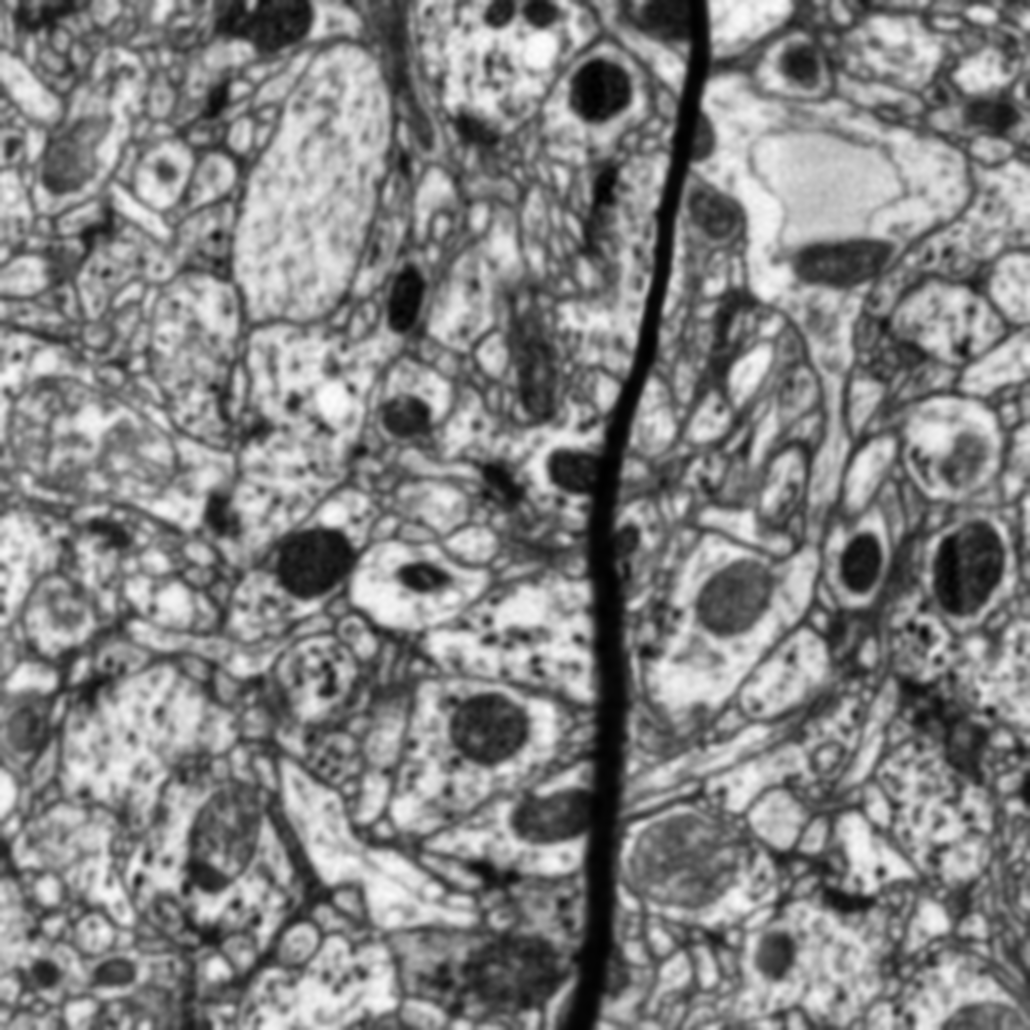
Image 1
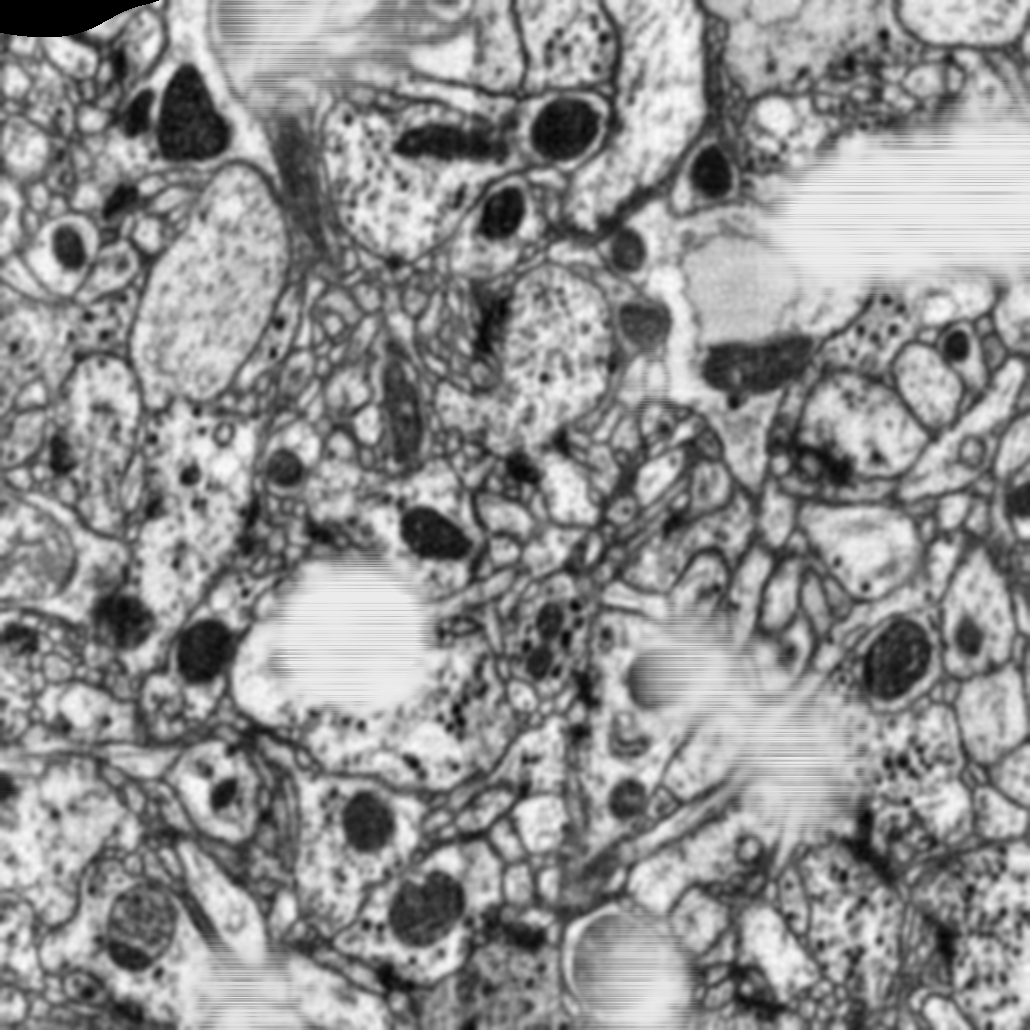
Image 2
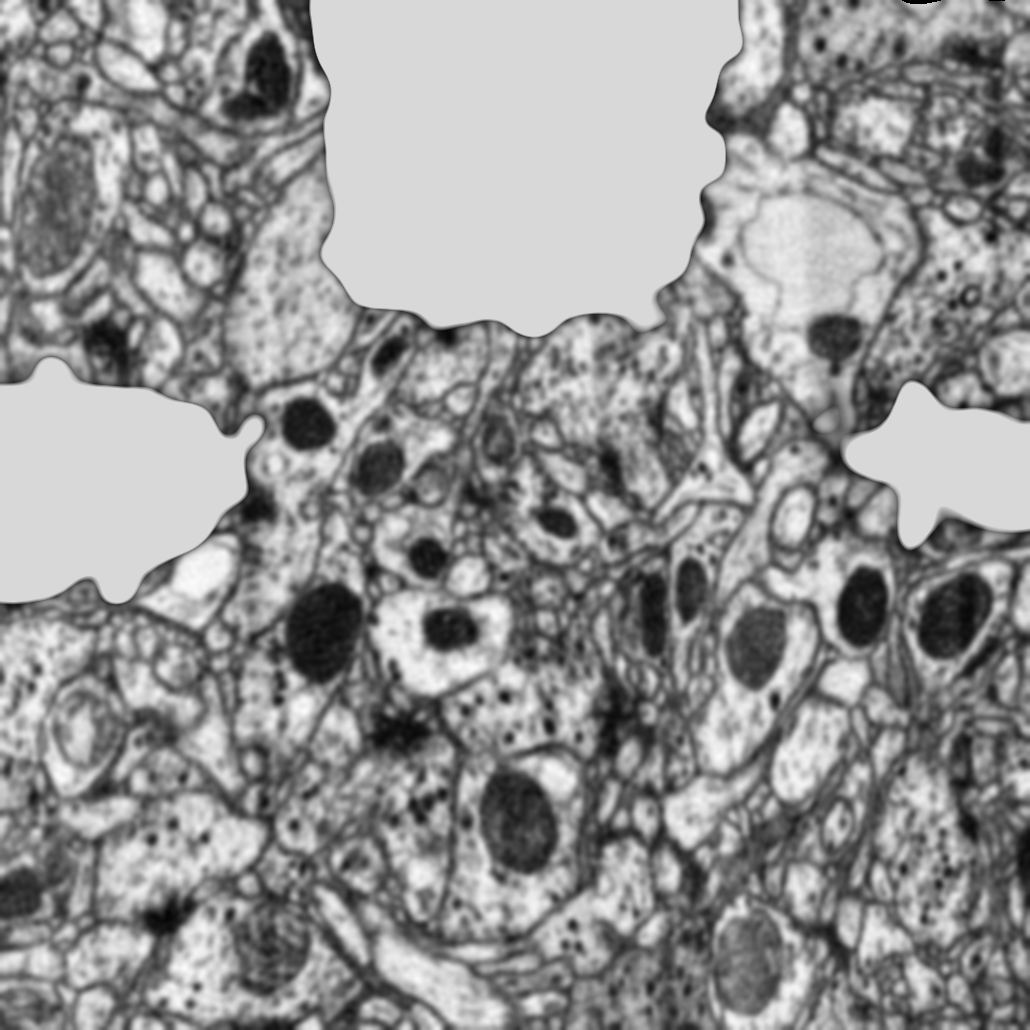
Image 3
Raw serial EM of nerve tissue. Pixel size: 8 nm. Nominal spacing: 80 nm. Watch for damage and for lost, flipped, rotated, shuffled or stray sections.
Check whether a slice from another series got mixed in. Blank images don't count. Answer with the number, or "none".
none

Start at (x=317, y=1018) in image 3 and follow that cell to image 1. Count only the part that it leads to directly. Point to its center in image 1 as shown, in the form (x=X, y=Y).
(x=242, y=949)

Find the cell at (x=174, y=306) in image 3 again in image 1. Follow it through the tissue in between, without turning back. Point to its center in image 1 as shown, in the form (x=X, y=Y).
(x=163, y=174)

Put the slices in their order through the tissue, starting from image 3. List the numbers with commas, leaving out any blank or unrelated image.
3, 1, 2

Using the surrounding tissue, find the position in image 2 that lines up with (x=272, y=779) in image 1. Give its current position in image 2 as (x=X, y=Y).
(x=190, y=877)

